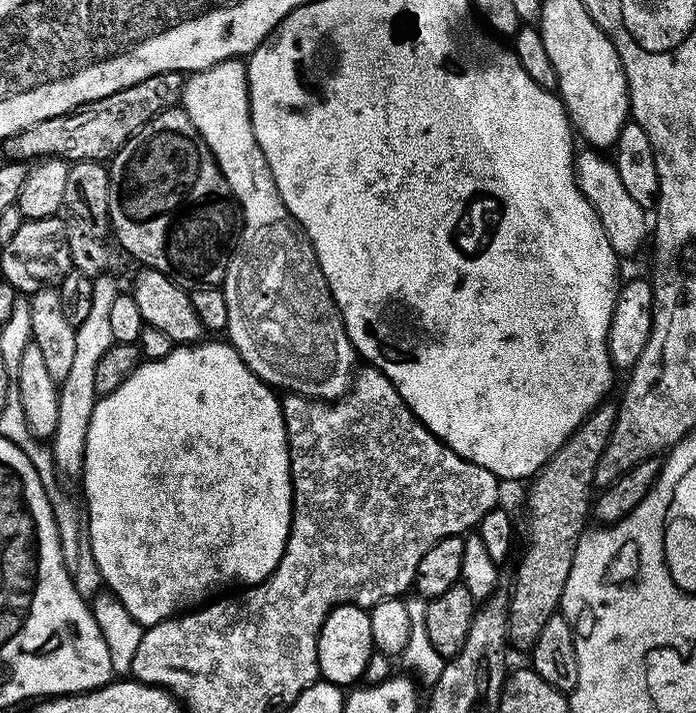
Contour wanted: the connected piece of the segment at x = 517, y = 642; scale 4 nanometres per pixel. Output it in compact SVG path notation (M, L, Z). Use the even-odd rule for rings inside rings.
M600 403L572 431L568 441L553 454L551 460L544 464L531 481L532 489L528 492L528 541L524 544L524 553L521 554L520 565L516 568L516 585L513 586L512 592L510 591L508 599L508 642L513 649L516 647L520 652L527 653L531 650L538 642L538 634L542 634L544 627L557 615L566 578L570 578L576 547L586 531L584 519L590 516L590 497L594 492L596 463L604 453L604 447L616 425L617 405L608 403Z

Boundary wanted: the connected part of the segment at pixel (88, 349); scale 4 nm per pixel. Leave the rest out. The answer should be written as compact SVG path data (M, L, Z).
M107 272L93 277L90 310L86 314L84 322L76 328L74 367L59 385L58 422L56 423L56 433L50 437L52 456L56 460L56 471L61 477L79 477L84 470L86 430L90 426L90 414L98 399L98 393L95 390L96 368L101 365L103 355L114 343L109 316L114 309L113 300L118 295L120 295L120 288L111 273Z

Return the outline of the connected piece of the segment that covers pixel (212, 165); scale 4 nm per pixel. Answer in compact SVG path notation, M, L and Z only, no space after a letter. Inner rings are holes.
M183 107L167 108L146 126L142 126L111 157L108 168L110 178L110 210L108 222L111 235L144 268L153 268L181 286L220 286L236 241L240 239L242 217L222 170L218 170L210 146L198 134L194 122ZM212 248L212 257L204 256Z

